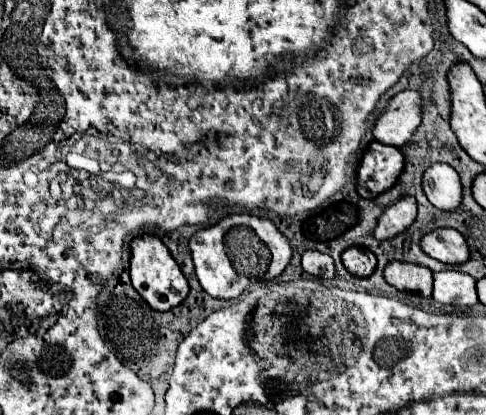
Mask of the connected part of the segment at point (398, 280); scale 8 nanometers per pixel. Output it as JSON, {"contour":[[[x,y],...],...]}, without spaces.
{"contour":[[[391,262],[385,268],[385,280],[405,292],[415,292],[423,298],[431,298],[431,286],[433,286],[433,272],[425,266],[417,264],[405,264],[405,262]]]}

